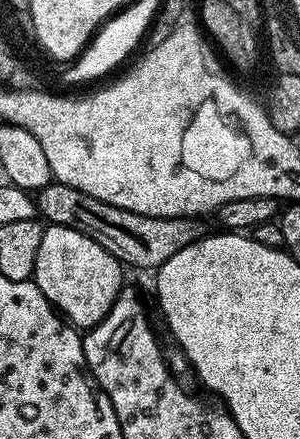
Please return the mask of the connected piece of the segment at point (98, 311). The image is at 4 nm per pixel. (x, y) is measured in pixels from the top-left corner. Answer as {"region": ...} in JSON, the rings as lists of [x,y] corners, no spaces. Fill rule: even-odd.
{"region":[[[49,225],[35,257],[32,282],[74,327],[92,329],[109,316],[111,305],[115,305],[117,295],[123,289],[121,271],[123,264],[91,237],[75,229]]]}

